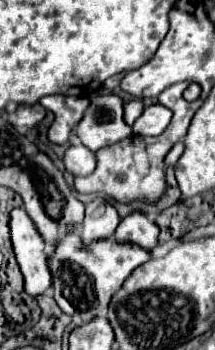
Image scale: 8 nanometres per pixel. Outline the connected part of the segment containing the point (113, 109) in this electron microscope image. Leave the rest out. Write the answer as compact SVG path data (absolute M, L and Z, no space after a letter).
M107 91L93 93L91 105L77 125L77 137L81 143L91 151L97 151L129 137L131 133L131 127L123 121L123 101Z

